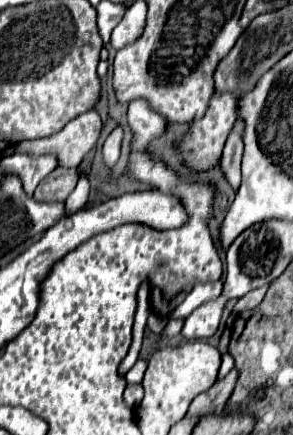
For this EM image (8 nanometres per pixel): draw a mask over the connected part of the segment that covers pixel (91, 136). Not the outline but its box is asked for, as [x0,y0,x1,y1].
[16,111,102,167]

